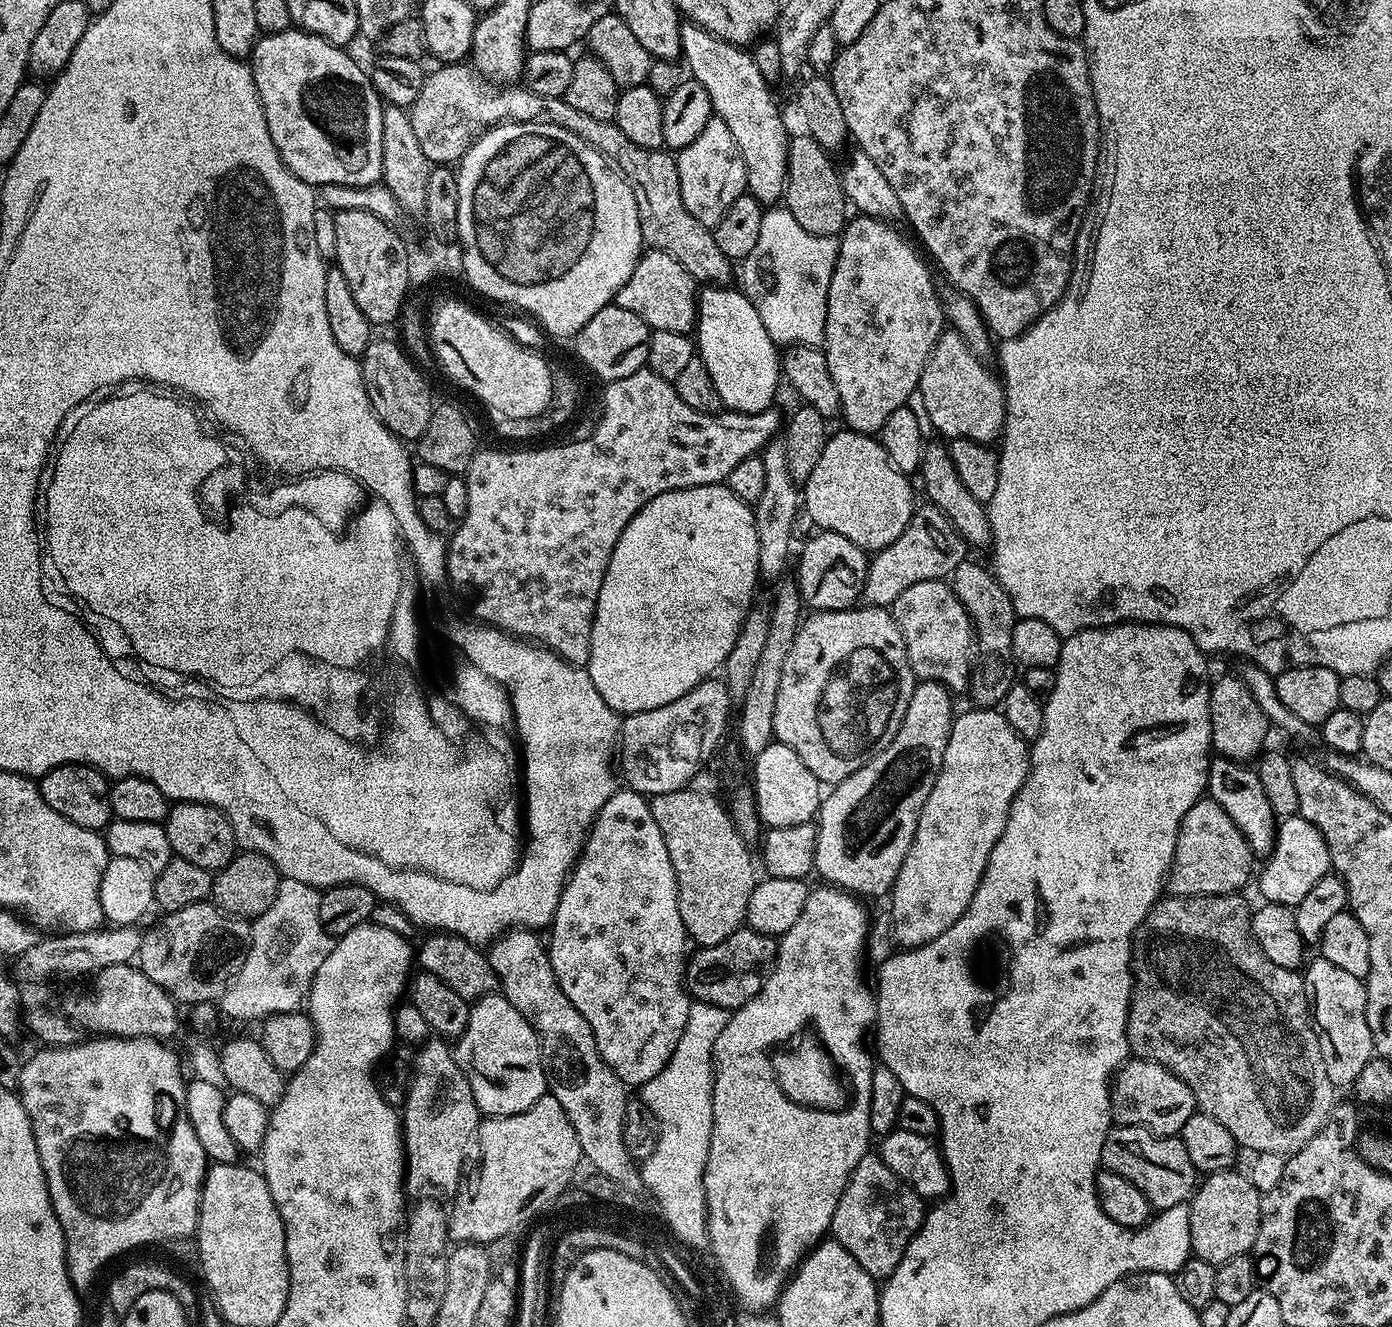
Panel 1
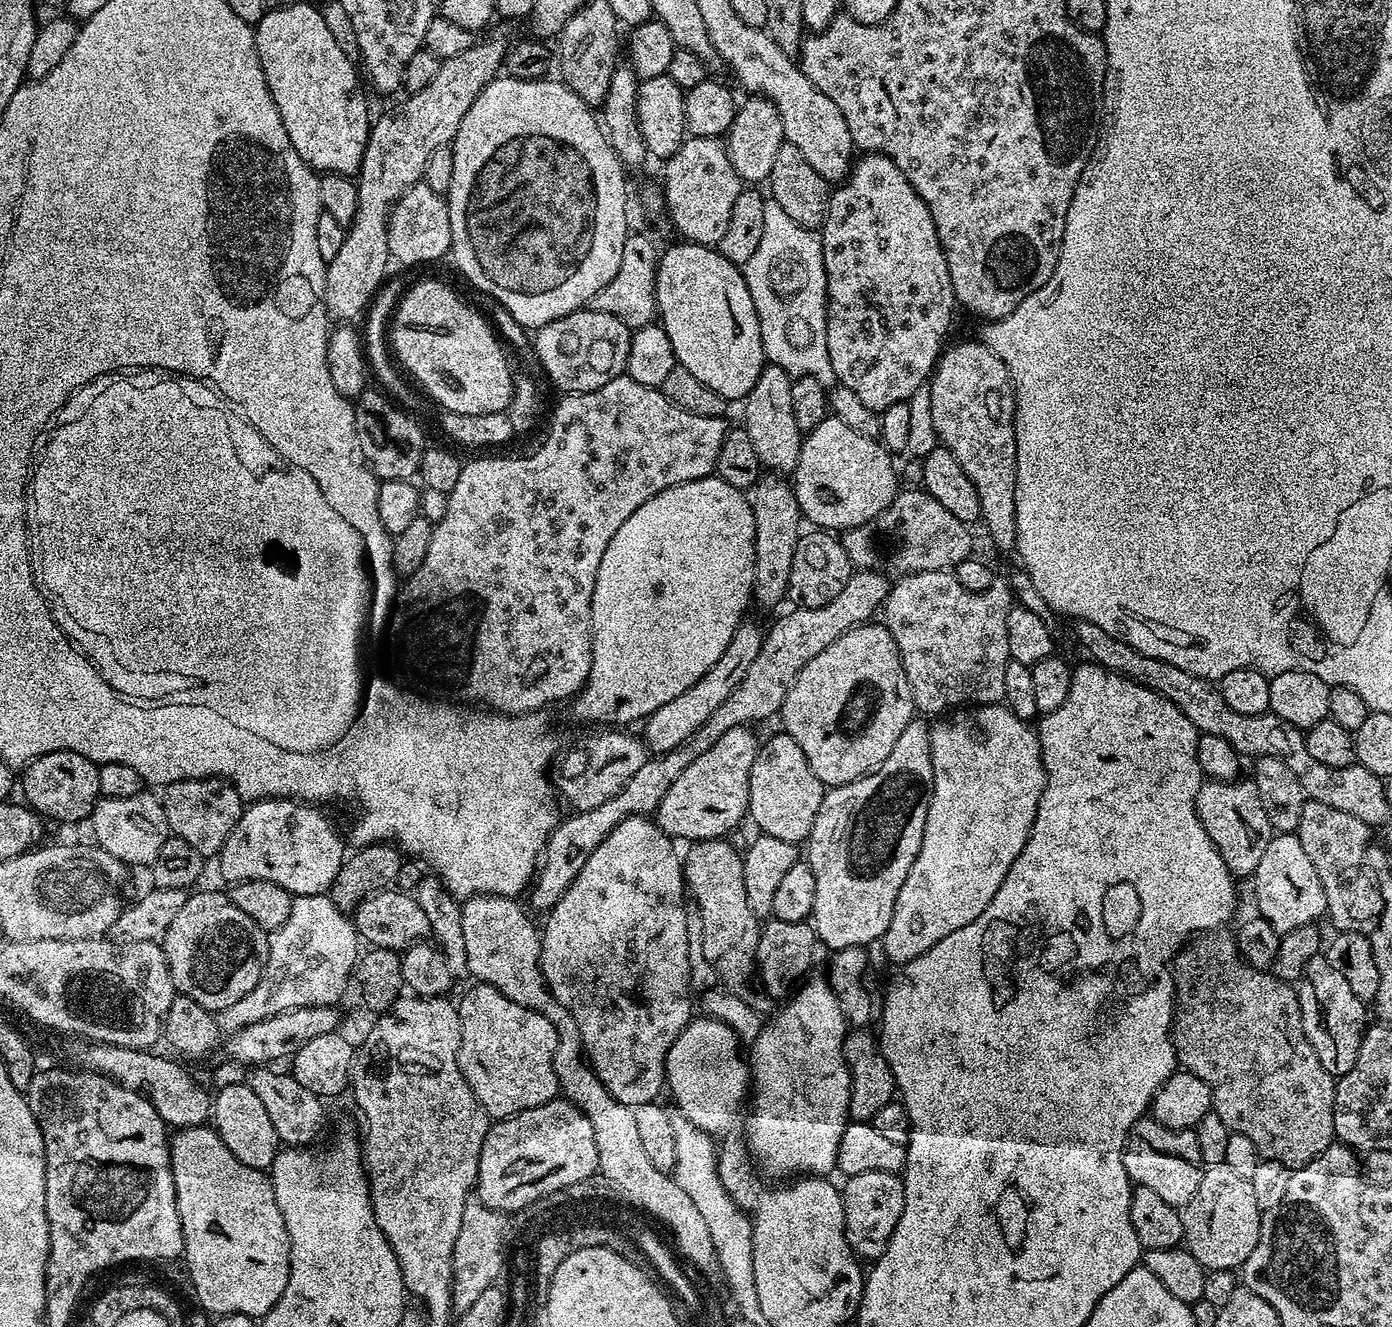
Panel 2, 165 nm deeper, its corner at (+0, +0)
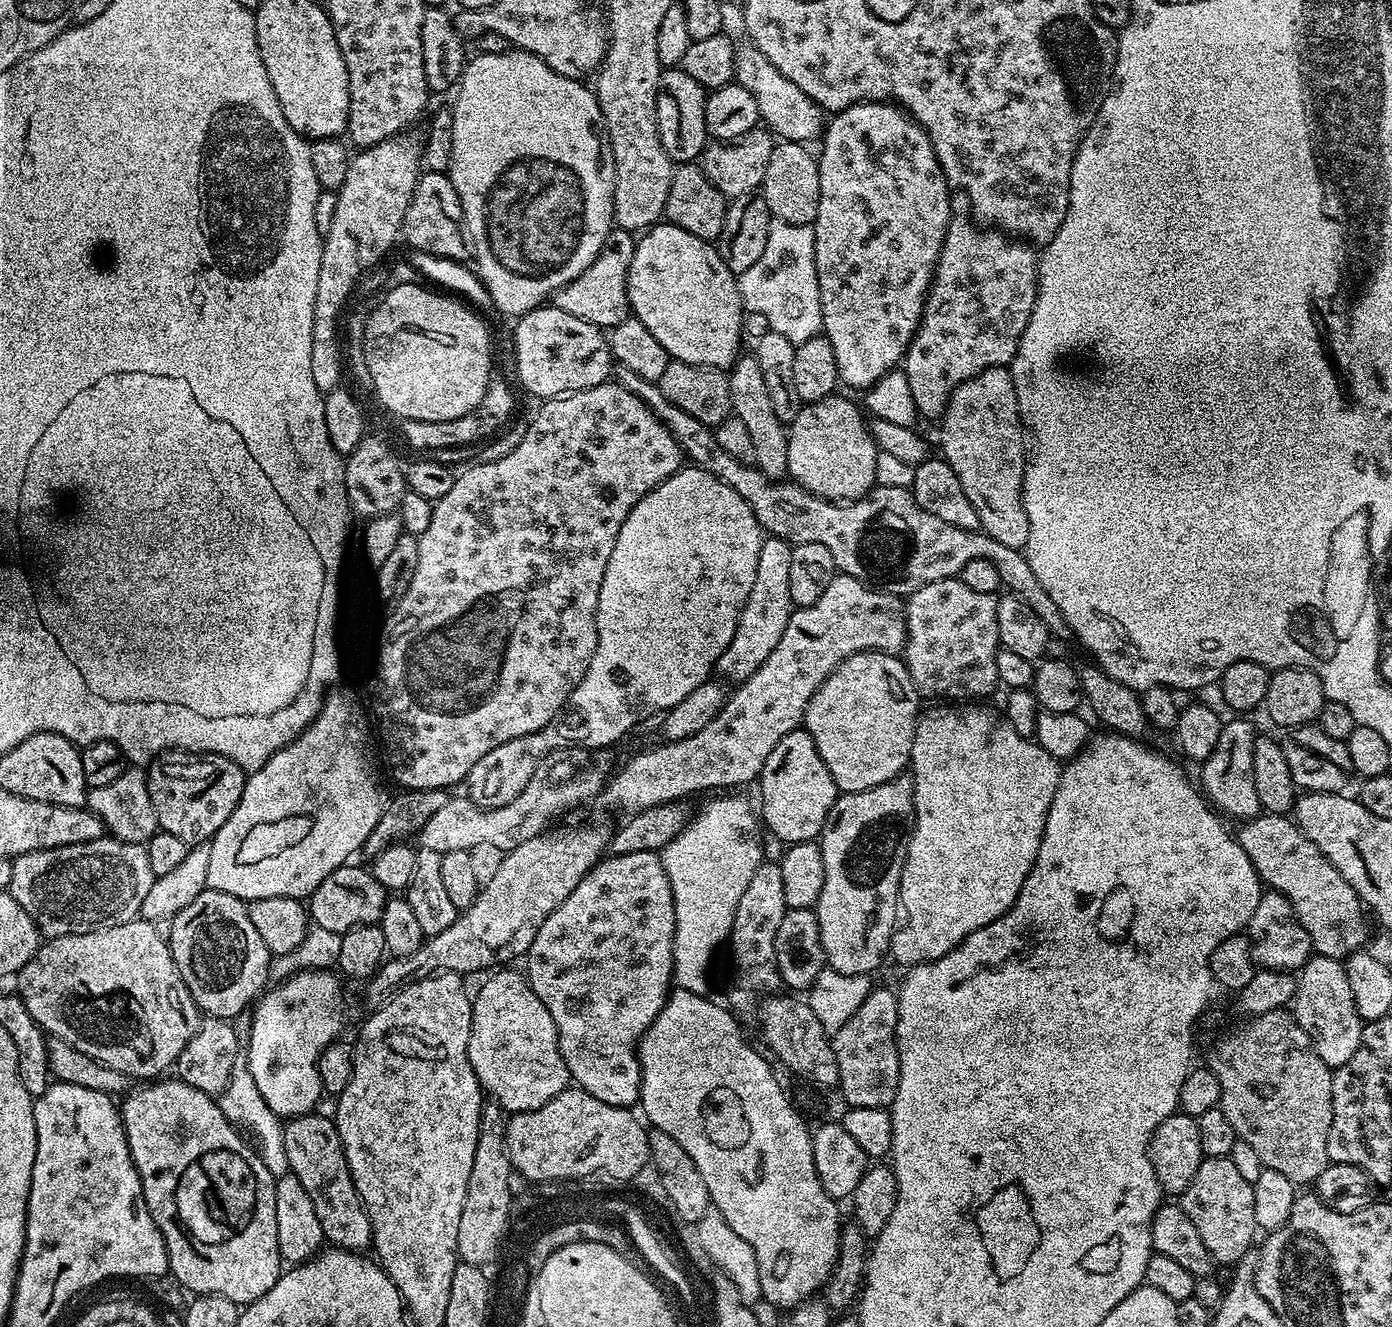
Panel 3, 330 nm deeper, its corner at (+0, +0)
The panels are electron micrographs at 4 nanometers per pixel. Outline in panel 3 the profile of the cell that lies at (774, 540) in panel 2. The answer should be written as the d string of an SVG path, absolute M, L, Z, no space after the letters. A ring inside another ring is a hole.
M744 354L737 359L728 372L730 402L733 413L742 418L750 439L754 441L755 467L774 481L788 476L788 429L774 412L770 393L766 390L766 378L755 355Z

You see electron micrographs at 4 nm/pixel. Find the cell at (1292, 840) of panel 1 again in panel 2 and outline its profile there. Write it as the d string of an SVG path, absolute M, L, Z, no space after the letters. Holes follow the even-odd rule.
M1295 834L1273 835L1250 884L1256 891L1255 911L1278 933L1289 932L1303 924L1316 924L1319 916L1325 915L1326 894L1322 890L1318 870L1314 870L1314 862L1310 862L1306 849Z

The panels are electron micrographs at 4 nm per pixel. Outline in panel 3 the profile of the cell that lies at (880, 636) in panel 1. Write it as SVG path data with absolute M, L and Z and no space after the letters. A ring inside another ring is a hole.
M859 652L850 658L846 658L840 665L832 671L826 678L826 682L822 682L822 686L810 698L810 702L804 711L804 723L802 725L805 732L810 734L810 738L814 738L814 746L818 750L818 754L822 758L822 762L826 762L826 770L830 770L830 778L834 778L837 789L841 793L861 792L862 790L870 790L874 786L882 786L882 782L890 782L890 778L901 775L909 767L912 758L912 743L914 742L914 730L918 719L918 711L916 712L916 702L918 695L915 690L915 684L911 681L908 668L905 661L899 655L890 652Z

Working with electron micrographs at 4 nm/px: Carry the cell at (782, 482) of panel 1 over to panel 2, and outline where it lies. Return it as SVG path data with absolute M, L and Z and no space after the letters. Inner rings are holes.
M765 363L758 382L754 382L754 390L750 390L742 404L742 426L746 434L750 434L750 442L754 442L754 450L758 453L761 465L780 474L795 473L802 439L798 422L794 419L794 398L790 398L792 381L793 377L788 376L782 366Z

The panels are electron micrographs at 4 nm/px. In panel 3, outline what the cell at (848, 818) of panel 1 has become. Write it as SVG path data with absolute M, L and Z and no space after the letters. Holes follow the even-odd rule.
M901 774L861 792L837 795L830 814L818 837L824 881L822 894L814 909L818 918L818 930L822 934L822 950L827 967L842 974L864 975L874 973L883 962L892 942L892 933L898 927L900 903L900 875L908 853L908 837L912 835L912 823L916 821L914 810L914 782L911 775Z

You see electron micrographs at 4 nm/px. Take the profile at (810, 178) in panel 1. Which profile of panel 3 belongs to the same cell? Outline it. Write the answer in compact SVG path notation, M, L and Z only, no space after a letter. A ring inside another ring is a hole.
M794 140L773 143L770 162L766 162L764 181L759 186L759 191L766 198L770 214L782 224L811 226L816 223L820 166L817 157L813 153L811 156L804 148L807 147L803 143Z

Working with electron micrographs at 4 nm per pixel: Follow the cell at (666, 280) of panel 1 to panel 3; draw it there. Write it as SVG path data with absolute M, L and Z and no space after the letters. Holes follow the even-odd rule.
M613 227L612 232L606 234L606 242L598 258L594 258L594 262L590 262L590 266L586 266L586 270L582 270L582 274L574 278L574 282L555 292L555 308L566 310L566 314L574 314L574 318L582 318L582 322L590 322L601 330L610 330L618 326L618 322L622 322L630 314L628 275L630 262L634 262L636 242L637 237L633 233L627 232L625 228Z

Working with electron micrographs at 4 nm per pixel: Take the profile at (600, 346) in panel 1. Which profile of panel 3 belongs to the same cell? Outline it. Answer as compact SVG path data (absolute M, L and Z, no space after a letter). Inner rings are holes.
M555 306L525 312L516 324L516 376L532 396L555 398L605 383L614 369L608 337L598 326Z

